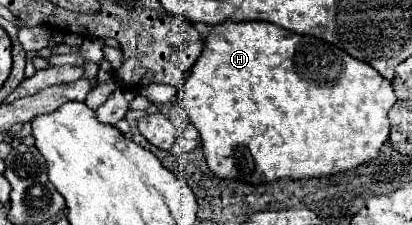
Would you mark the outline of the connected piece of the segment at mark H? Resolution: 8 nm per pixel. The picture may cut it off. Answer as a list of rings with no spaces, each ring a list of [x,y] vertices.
[[[224,21],[220,25],[214,25],[212,31],[208,33],[208,37],[204,39],[204,49],[202,49],[200,57],[196,59],[196,63],[192,65],[192,73],[190,73],[190,77],[186,79],[186,83],[179,91],[179,96],[184,113],[188,115],[190,123],[200,133],[204,157],[206,157],[206,163],[208,163],[210,171],[216,177],[240,179],[244,183],[270,183],[270,181],[284,179],[284,177],[302,179],[302,177],[332,175],[332,173],[348,171],[348,169],[356,167],[358,163],[370,161],[372,157],[378,155],[382,143],[389,138],[388,111],[396,103],[392,83],[388,79],[384,79],[368,63],[362,63],[362,61],[350,57],[348,53],[344,53],[336,45],[330,45],[330,43],[326,43],[322,39],[316,39],[316,37],[310,39],[310,37],[304,37],[304,35],[296,35],[292,31],[286,31],[286,29],[282,29],[282,27],[274,25],[274,23],[266,23],[266,21],[242,21],[242,23]]]

